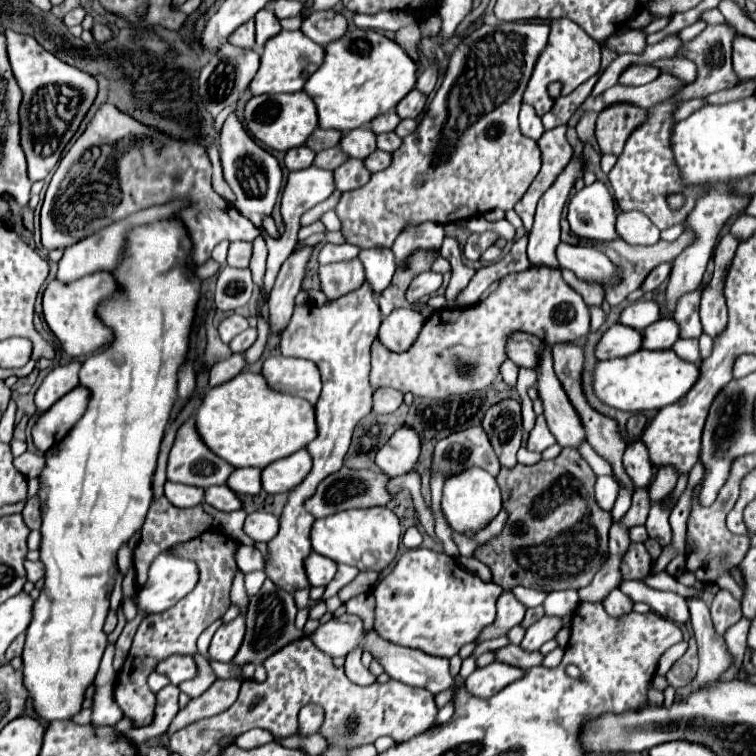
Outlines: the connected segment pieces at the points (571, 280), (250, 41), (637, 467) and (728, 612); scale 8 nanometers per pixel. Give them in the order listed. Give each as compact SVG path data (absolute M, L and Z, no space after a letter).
M562 270L562 276L564 280L568 282L568 286L572 286L586 302L586 306L602 306L604 304L604 290L600 284L596 282L586 282L582 278L578 278L574 272L570 270Z
M254 20L242 24L232 36L230 36L230 44L244 48L244 50L254 50L256 42L254 42Z
M636 440L636 442L630 442L626 446L624 468L626 468L628 476L632 478L634 488L644 488L644 486L650 484L650 480L652 480L652 464L650 464L650 458L646 454L646 444Z
M726 588L718 590L718 594L714 596L714 602L710 606L710 612L712 612L714 626L716 626L716 630L720 634L724 634L724 630L728 626L736 624L742 618L740 604L734 600L734 596L730 594L730 590L726 590Z

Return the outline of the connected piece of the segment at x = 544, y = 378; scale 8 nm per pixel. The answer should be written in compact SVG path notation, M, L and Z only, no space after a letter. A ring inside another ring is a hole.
M546 346L546 354L542 354L538 372L538 394L544 402L544 418L550 432L556 436L556 442L562 448L580 450L580 446L586 442L586 430L552 370L550 346Z

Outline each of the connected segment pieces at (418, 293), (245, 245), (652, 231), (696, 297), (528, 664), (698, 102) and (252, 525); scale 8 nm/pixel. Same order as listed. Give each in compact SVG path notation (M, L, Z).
M436 272L418 274L418 278L414 278L406 290L406 300L416 308L424 308L426 304L420 302L420 298L436 292L440 284L442 284L442 274L436 274Z
M232 242L228 248L228 266L234 268L246 268L248 260L252 256L252 244L250 242Z
M640 210L620 212L616 226L618 226L618 234L622 234L622 240L628 244L648 246L660 240L660 230Z
M696 288L692 292L682 294L682 298L678 298L674 318L680 324L684 338L698 338L702 334L702 324L698 316L700 296L702 296L702 288Z
M508 644L500 650L494 650L494 656L496 656L498 662L510 664L510 666L516 666L516 668L522 668L522 670L538 666L544 660L544 656L540 652L524 652L520 646L512 646L512 644Z
M695 98L692 100L684 101L678 103L678 108L673 114L673 118L676 121L686 119L692 112L699 110L702 106L705 106L707 102L700 98Z
M254 512L248 514L244 522L244 532L256 542L270 542L278 534L280 520L268 512Z

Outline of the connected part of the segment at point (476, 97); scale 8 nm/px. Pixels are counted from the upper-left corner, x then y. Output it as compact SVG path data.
M538 22L484 24L456 46L442 84L430 100L418 130L404 138L402 146L394 152L394 162L386 170L372 174L366 186L342 194L336 214L342 222L346 242L358 248L392 246L402 226L426 220L446 224L448 216L450 222L458 222L482 216L494 208L512 210L516 202L520 202L540 170L540 150L534 140L522 138L518 130L518 112L522 90L526 88L542 46L546 46L548 32L548 24Z

